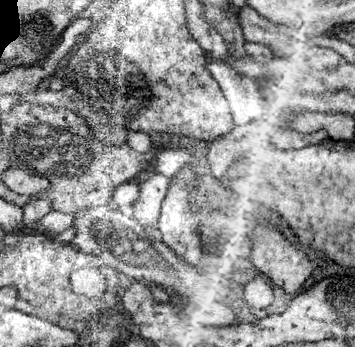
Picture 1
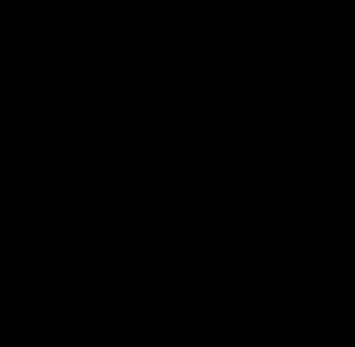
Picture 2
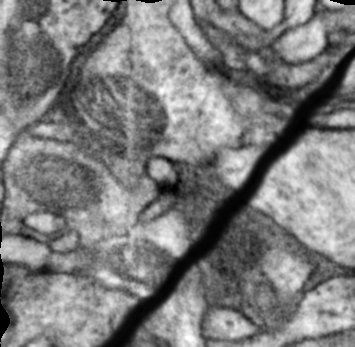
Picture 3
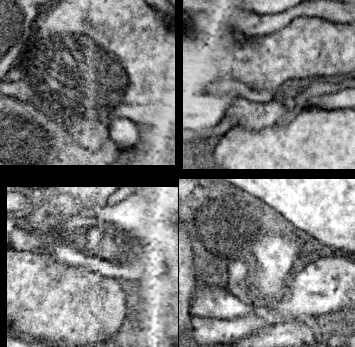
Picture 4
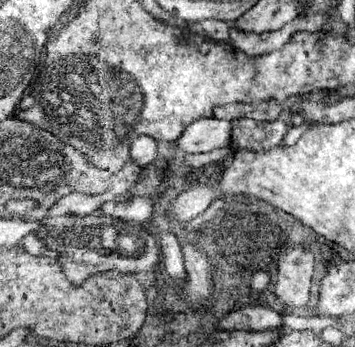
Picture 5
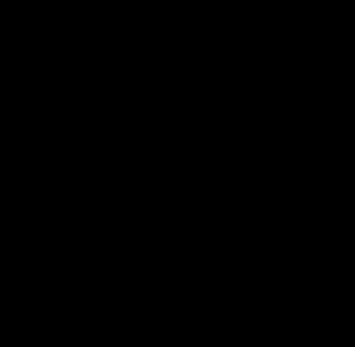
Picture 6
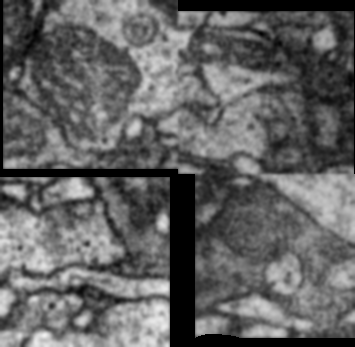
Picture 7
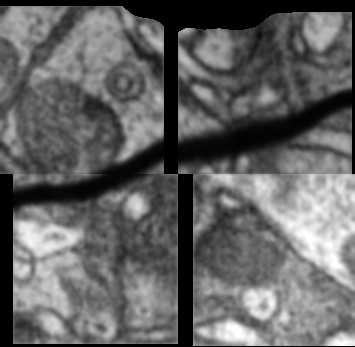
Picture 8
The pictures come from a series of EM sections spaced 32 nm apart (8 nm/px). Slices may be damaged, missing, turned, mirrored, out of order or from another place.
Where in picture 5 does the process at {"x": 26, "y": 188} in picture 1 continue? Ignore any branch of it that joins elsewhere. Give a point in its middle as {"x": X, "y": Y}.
{"x": 21, "y": 208}

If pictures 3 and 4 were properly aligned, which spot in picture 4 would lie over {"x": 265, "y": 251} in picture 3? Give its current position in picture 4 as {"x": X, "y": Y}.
{"x": 256, "y": 232}

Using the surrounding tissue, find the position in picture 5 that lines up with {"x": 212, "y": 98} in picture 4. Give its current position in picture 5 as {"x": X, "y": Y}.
{"x": 219, "y": 120}

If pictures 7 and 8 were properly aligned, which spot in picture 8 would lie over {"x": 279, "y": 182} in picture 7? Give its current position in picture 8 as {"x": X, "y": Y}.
{"x": 261, "y": 208}

